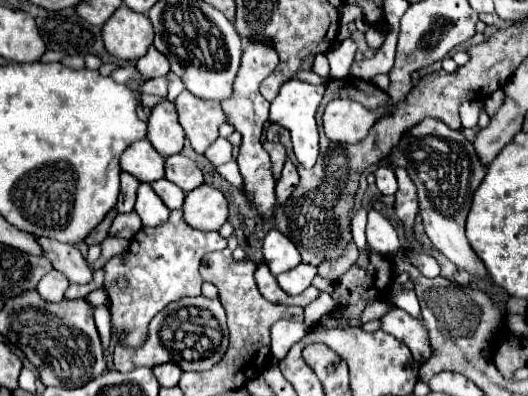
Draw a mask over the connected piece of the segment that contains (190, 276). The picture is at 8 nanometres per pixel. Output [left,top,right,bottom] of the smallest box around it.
[103,210,227,346]

